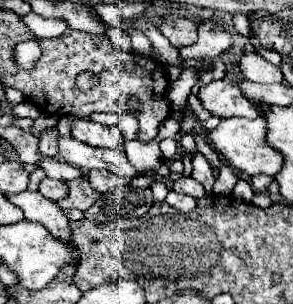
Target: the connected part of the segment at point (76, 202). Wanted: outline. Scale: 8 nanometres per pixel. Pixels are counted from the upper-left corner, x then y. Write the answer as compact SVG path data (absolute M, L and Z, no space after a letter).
M86 178L66 182L66 186L68 186L68 194L56 202L62 210L66 210L66 208L88 210L100 198L100 194L96 190L92 190L92 186Z

